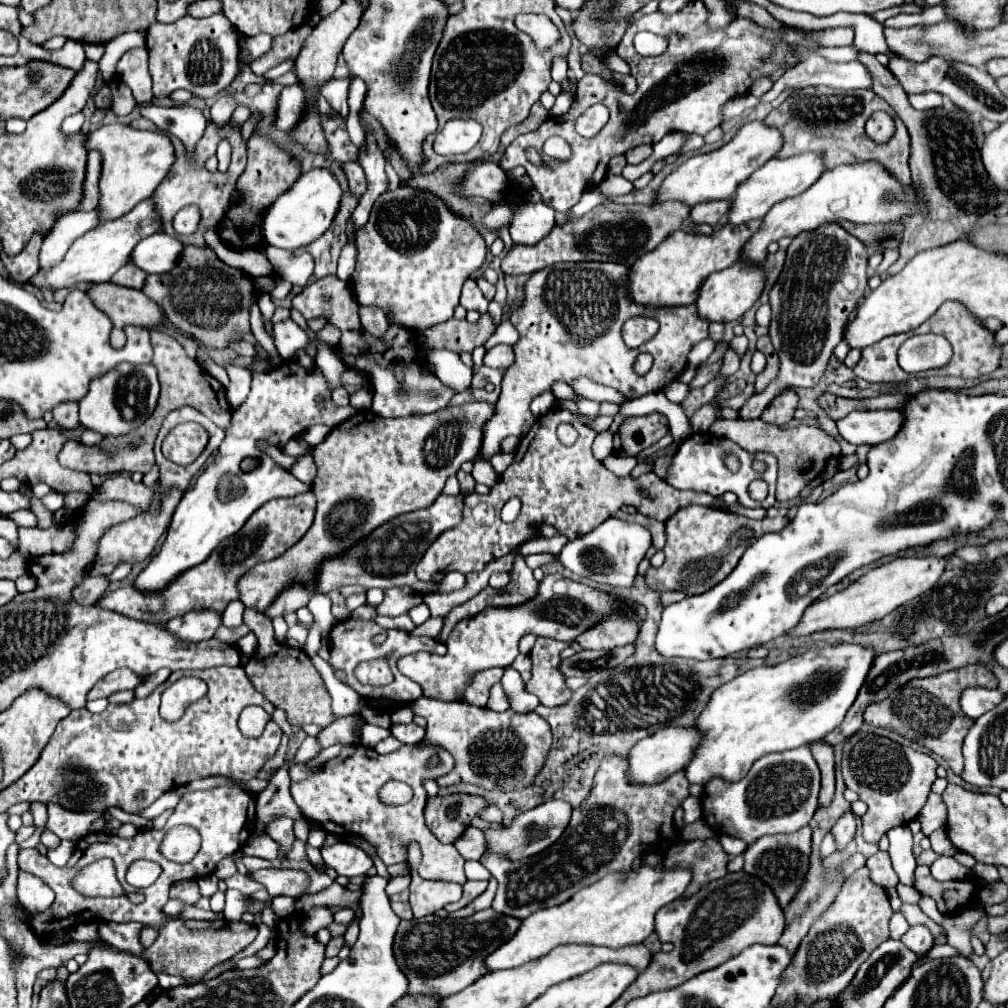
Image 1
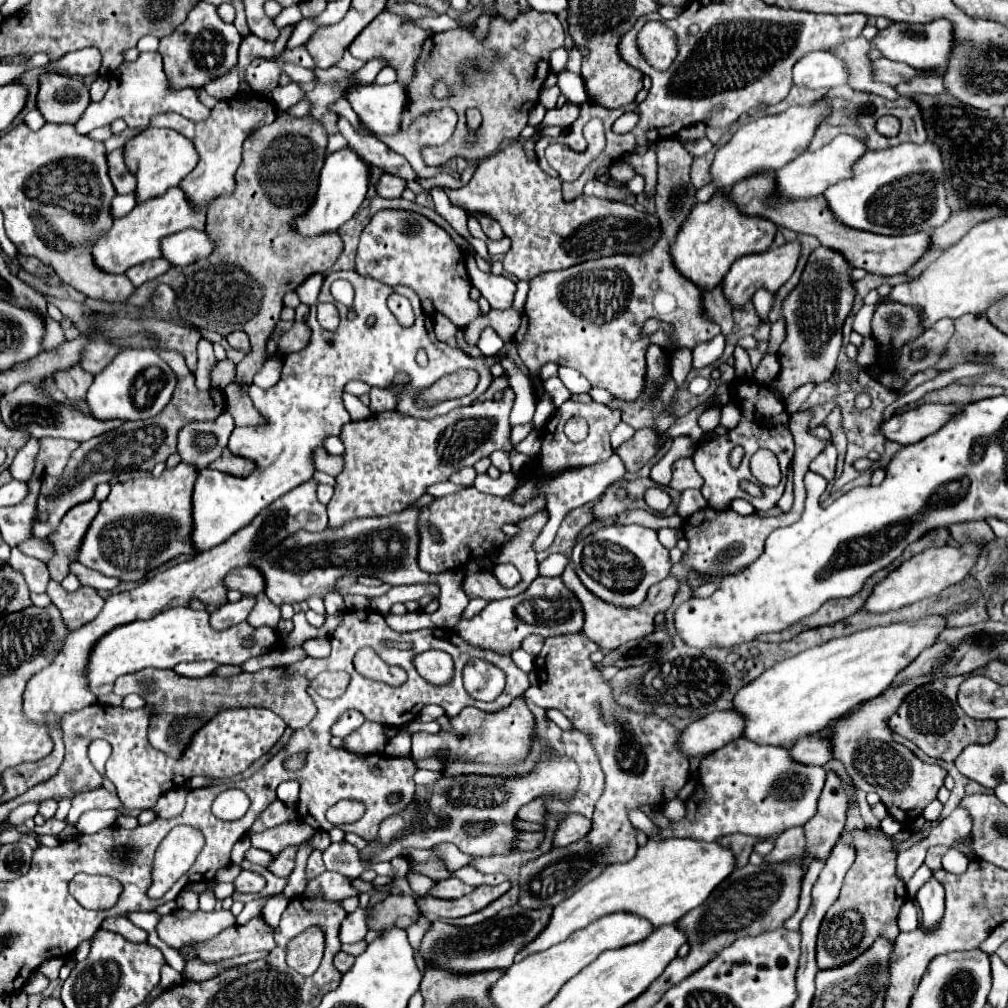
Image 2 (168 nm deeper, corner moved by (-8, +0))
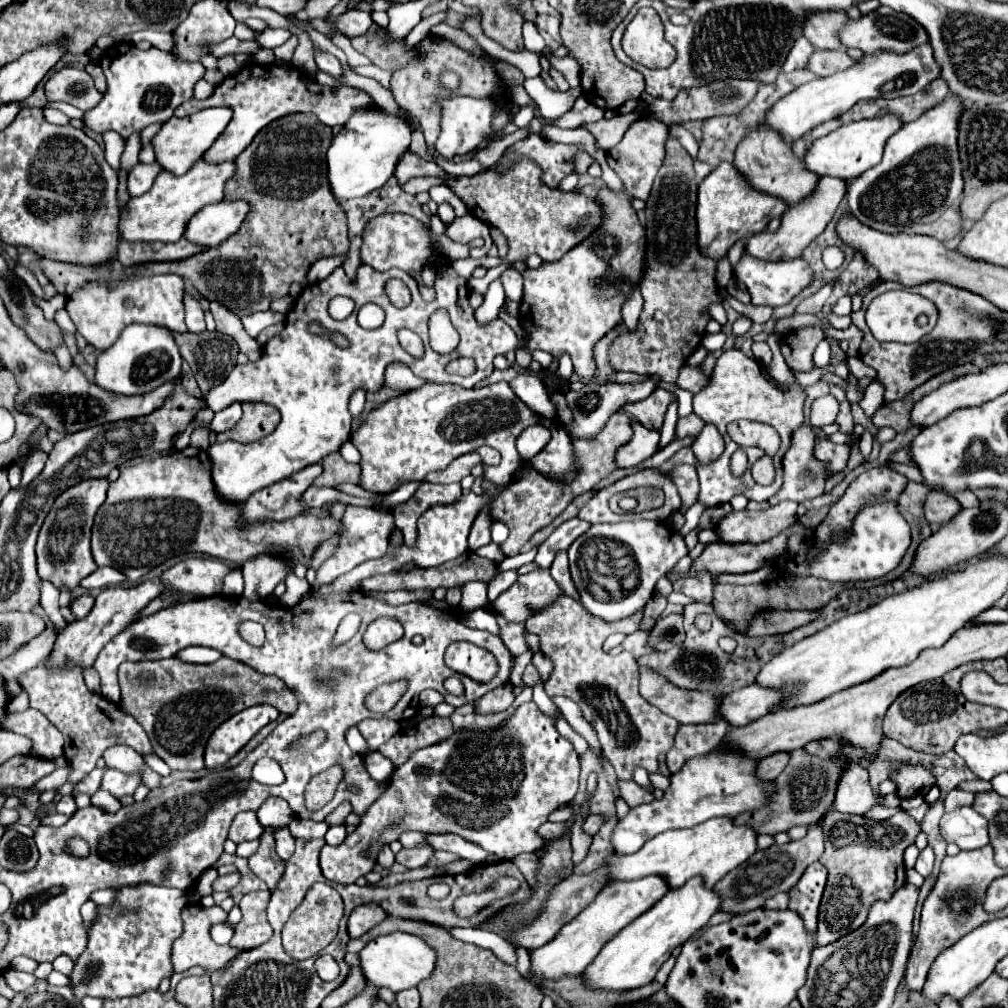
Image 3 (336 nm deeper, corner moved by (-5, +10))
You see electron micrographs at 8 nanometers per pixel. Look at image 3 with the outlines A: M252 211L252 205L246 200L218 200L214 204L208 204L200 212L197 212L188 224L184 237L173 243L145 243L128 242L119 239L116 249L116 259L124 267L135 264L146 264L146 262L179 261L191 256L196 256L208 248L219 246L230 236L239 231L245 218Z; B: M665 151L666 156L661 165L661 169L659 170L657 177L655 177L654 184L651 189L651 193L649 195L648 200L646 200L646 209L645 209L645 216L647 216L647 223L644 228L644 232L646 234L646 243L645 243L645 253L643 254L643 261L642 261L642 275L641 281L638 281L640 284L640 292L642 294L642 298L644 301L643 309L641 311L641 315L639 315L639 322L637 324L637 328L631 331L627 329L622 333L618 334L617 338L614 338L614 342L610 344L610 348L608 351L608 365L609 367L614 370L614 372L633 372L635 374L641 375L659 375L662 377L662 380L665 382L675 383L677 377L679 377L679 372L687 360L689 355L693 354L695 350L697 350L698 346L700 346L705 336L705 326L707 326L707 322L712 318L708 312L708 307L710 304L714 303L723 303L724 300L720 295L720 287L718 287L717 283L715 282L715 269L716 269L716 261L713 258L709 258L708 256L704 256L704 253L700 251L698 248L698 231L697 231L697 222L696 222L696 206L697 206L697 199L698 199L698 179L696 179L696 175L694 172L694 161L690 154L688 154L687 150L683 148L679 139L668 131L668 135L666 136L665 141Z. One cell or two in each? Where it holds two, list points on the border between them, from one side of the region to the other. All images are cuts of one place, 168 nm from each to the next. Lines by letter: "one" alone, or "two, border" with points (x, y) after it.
A: two, border (184, 238), (193, 243), (203, 245), (207, 249)
B: one

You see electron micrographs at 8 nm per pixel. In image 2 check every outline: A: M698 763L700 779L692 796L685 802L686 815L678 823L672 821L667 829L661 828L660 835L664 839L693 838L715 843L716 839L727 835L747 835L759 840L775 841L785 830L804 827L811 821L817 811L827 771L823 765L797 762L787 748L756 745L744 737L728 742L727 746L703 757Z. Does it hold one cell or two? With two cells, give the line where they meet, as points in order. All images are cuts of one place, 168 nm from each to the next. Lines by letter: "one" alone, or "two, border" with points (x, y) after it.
A: one

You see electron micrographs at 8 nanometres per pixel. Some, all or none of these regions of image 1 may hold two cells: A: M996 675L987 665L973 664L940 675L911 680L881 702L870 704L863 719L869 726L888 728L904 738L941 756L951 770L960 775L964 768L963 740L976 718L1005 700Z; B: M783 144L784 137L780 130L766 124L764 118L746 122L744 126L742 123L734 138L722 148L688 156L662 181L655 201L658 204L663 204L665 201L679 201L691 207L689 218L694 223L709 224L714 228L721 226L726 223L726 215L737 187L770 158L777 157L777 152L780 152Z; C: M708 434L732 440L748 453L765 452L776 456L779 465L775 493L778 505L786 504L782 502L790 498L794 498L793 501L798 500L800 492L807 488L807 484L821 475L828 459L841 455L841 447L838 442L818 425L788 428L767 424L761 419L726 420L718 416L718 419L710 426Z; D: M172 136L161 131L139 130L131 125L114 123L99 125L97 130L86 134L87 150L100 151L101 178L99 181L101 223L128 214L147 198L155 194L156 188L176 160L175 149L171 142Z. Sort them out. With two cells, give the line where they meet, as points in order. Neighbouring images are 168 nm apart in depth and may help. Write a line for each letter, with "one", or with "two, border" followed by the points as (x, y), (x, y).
A: two, border (997, 688), (970, 685), (966, 686), (959, 693), (959, 708), (974, 721)
B: two, border (730, 199), (701, 201), (691, 207)
C: one
D: one

